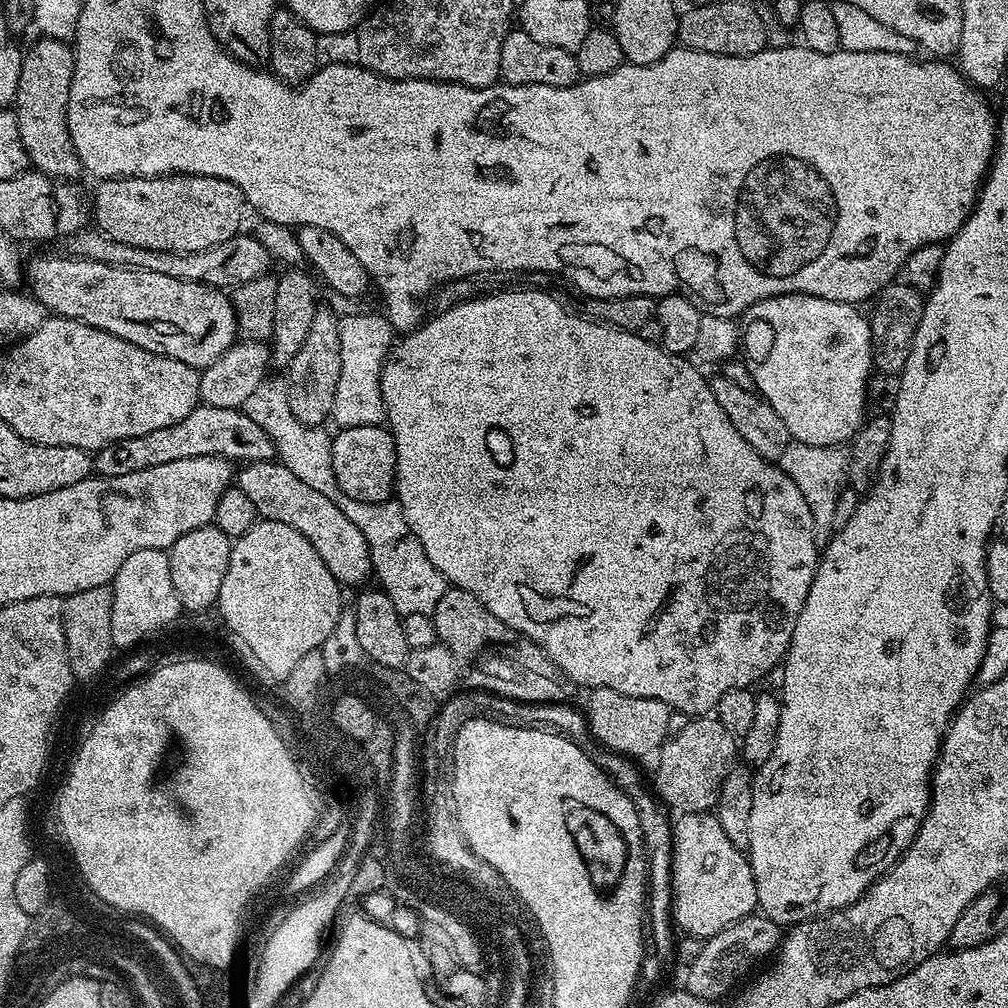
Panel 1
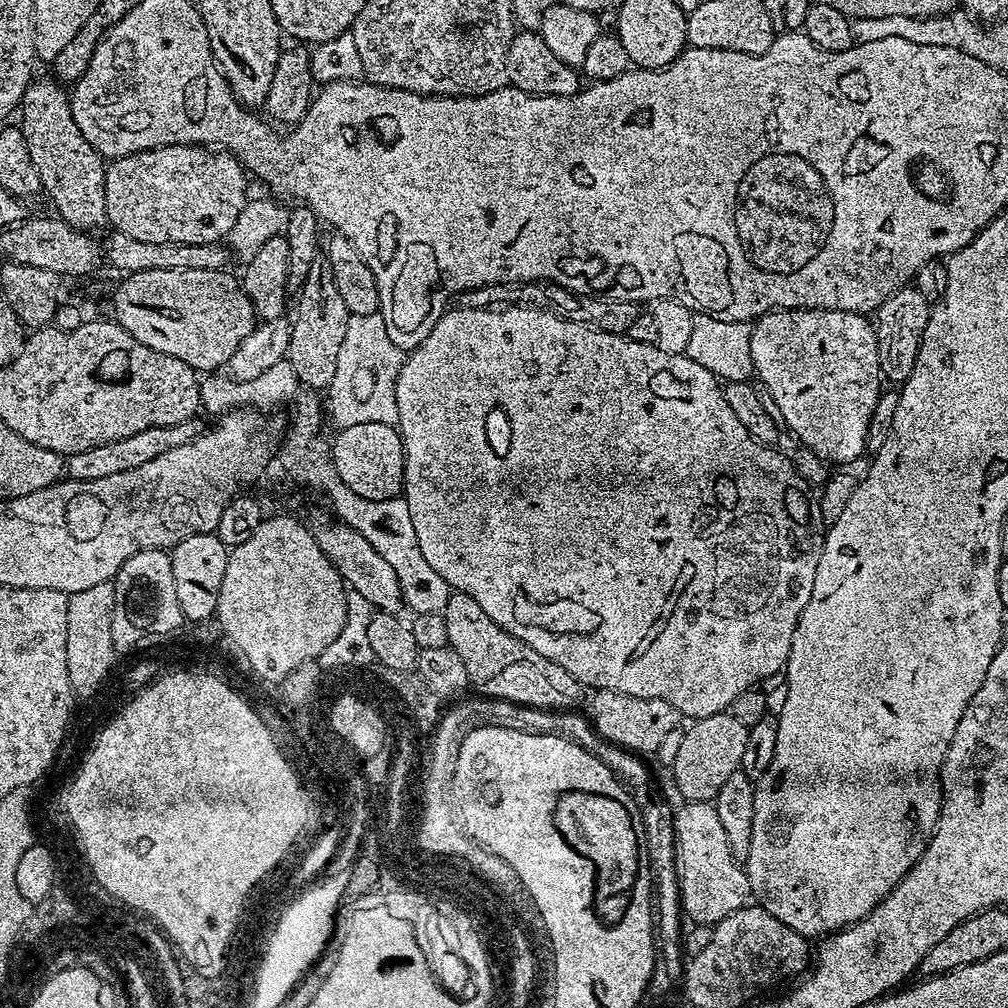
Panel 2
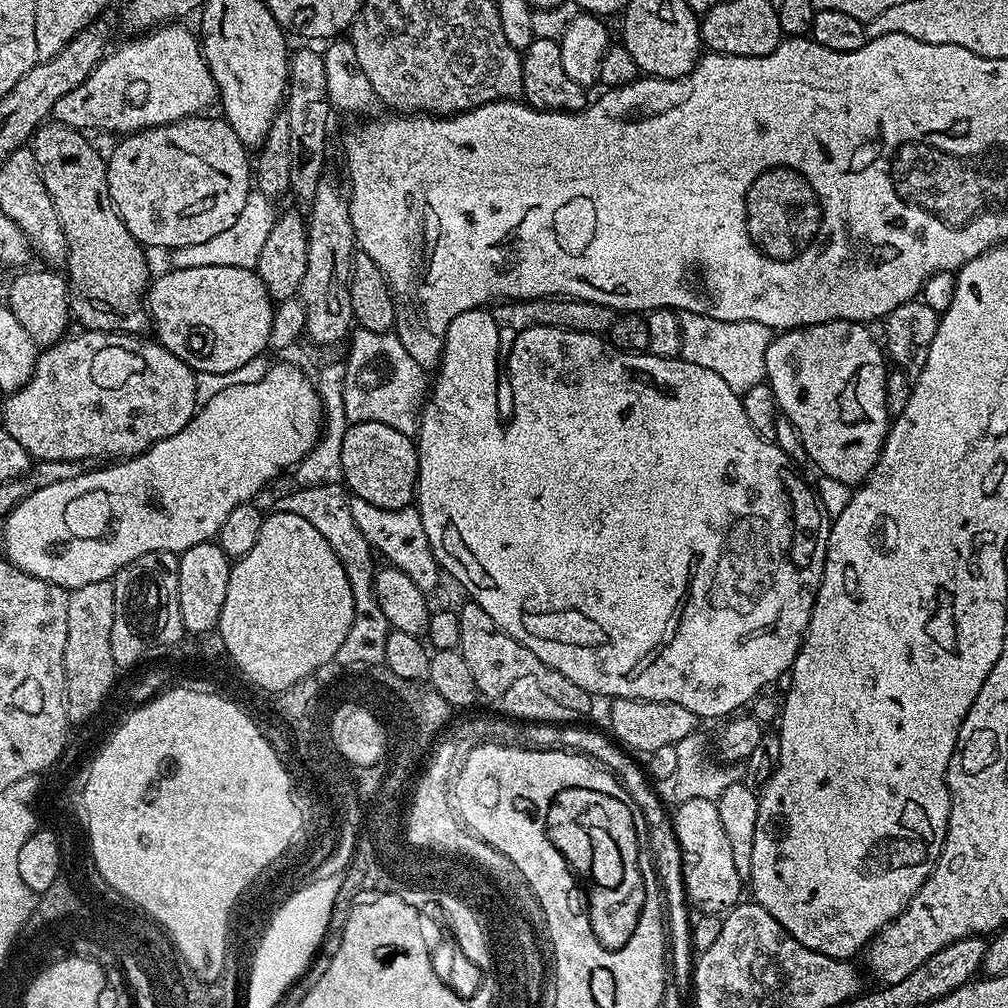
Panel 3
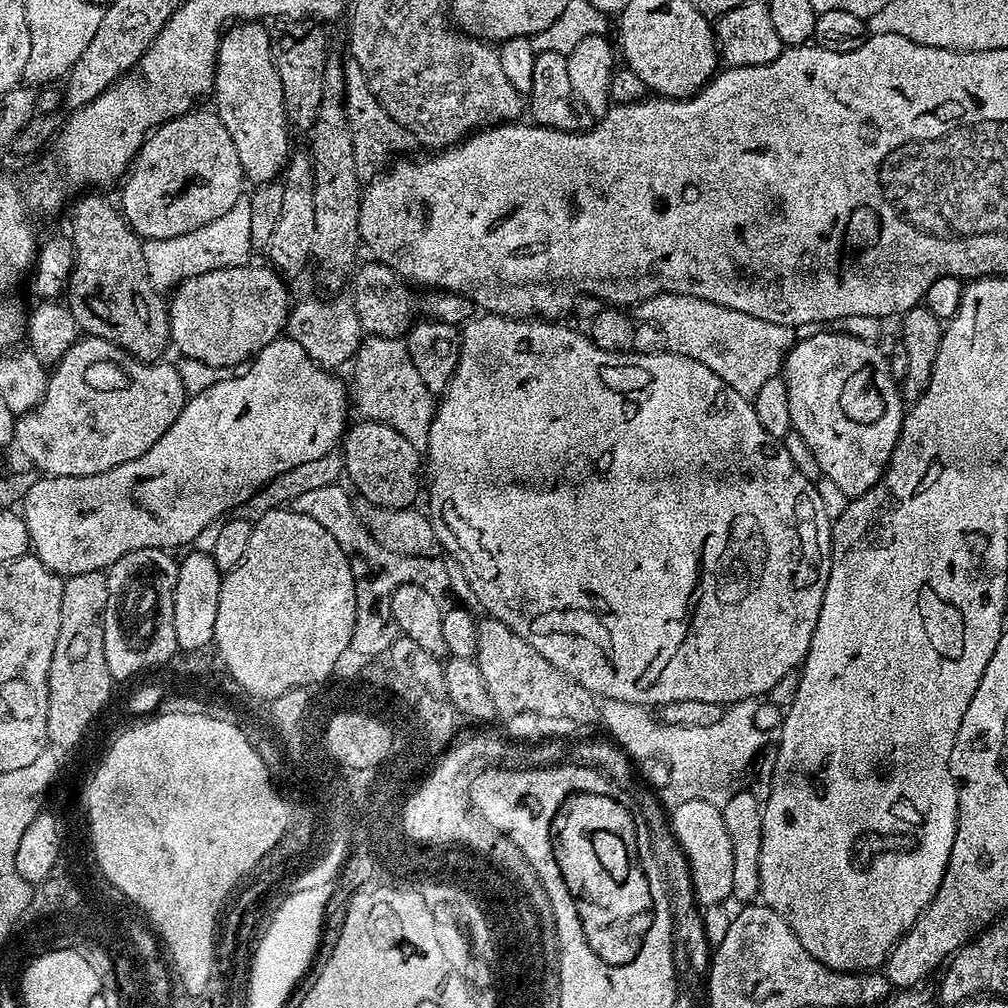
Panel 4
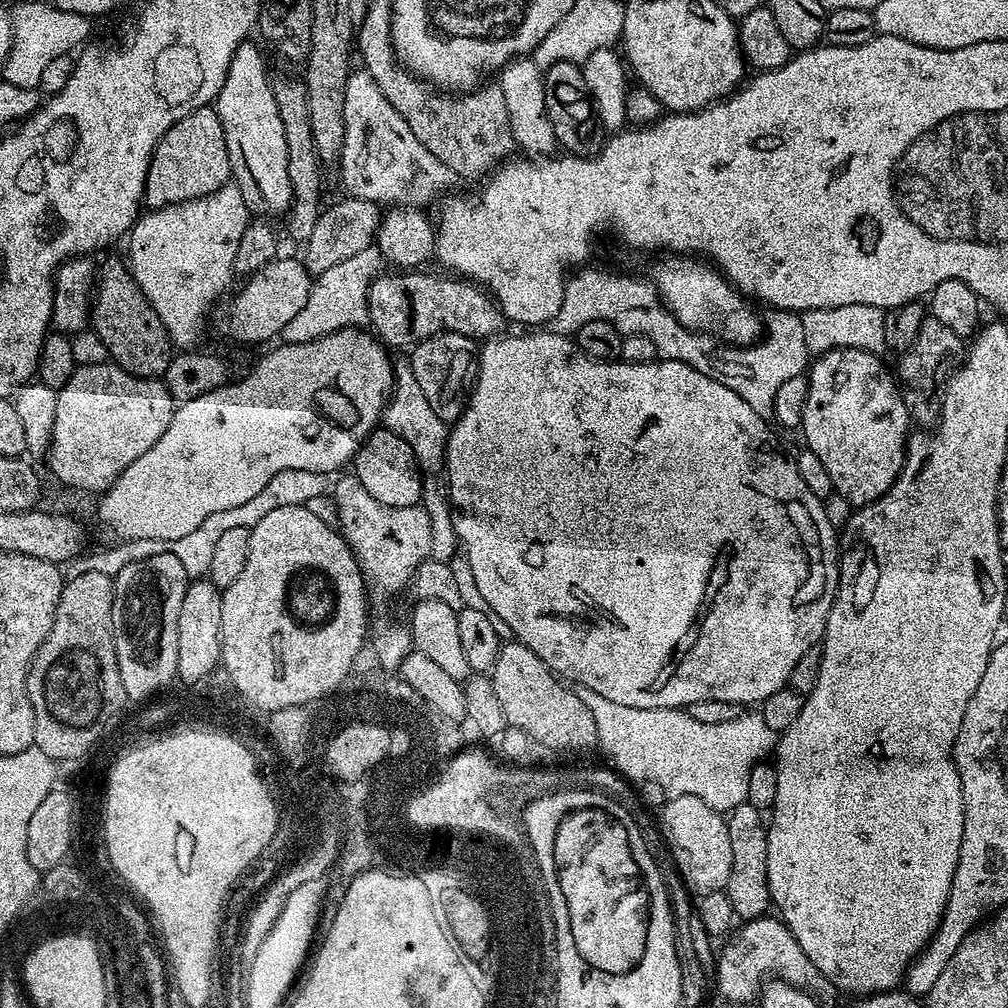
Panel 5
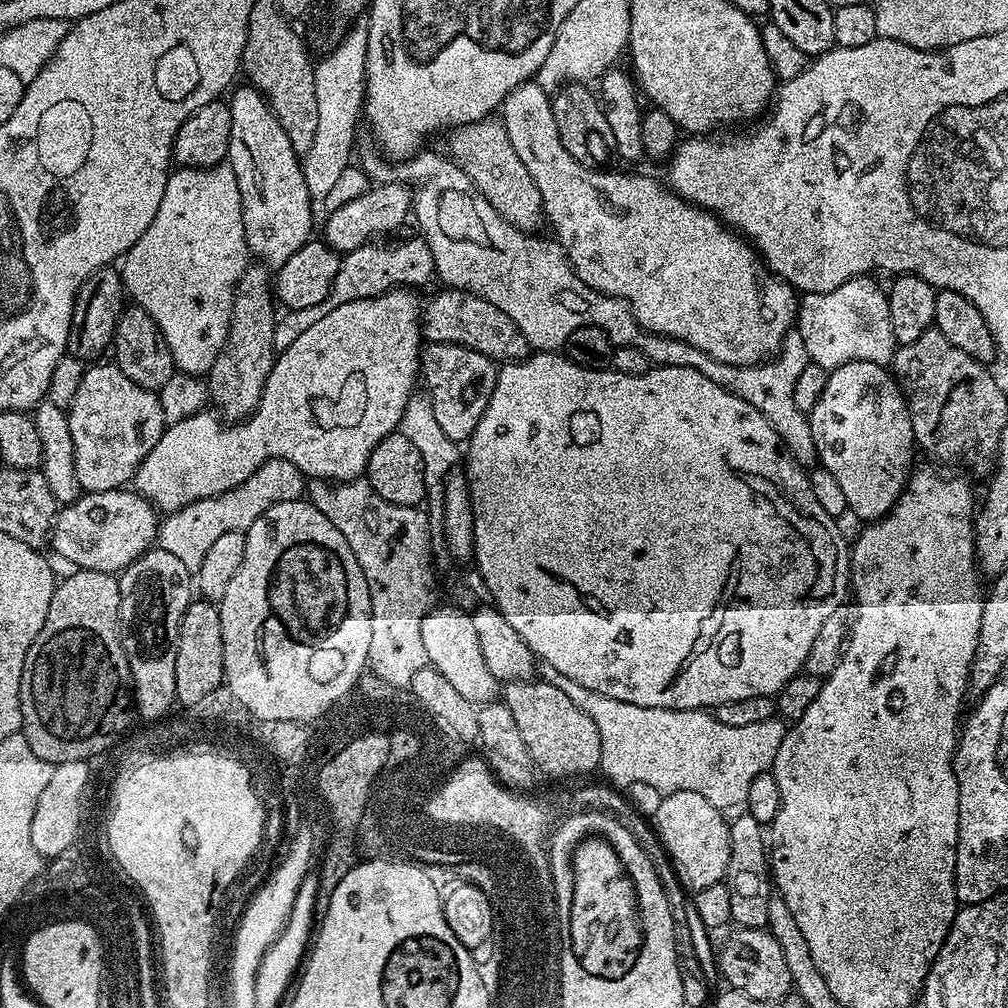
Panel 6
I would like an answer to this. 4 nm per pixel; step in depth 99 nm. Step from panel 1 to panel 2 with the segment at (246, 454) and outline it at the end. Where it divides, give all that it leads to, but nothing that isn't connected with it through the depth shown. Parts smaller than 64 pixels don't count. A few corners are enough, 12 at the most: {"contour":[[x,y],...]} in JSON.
{"contour":[[199,419],[78,450],[66,476],[94,482],[200,437]]}

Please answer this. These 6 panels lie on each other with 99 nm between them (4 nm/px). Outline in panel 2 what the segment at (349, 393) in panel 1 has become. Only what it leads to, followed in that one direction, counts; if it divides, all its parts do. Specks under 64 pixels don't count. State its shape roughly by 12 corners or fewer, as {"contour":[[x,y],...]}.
{"contour":[[379,312],[350,316],[326,410],[395,425],[406,353]]}

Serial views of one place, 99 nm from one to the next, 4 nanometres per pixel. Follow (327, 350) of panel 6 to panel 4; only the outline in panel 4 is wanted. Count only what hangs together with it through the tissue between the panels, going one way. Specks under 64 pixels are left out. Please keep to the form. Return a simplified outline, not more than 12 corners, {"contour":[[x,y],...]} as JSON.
{"contour":[[302,346],[185,403],[142,458],[44,476],[22,515],[67,578],[177,550],[341,447]]}

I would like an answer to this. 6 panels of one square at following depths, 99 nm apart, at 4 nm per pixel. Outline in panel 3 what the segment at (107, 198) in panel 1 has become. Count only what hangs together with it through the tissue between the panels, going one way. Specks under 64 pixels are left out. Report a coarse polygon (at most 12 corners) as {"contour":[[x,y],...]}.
{"contour":[[227,120],[125,135],[108,189],[145,249],[210,242],[253,191]]}

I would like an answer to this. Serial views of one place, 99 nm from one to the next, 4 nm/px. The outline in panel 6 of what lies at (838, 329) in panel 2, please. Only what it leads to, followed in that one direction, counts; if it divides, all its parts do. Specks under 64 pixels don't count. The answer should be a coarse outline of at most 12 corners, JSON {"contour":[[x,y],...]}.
{"contour":[[874,362],[828,372],[816,459],[864,522],[913,471],[908,401]]}

